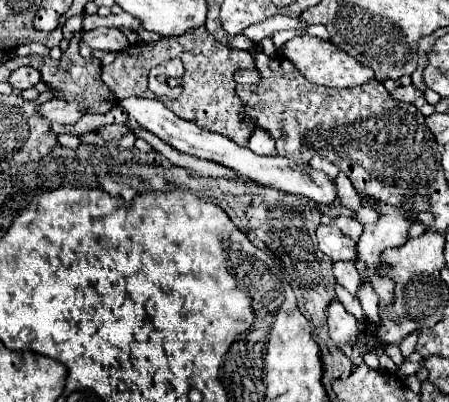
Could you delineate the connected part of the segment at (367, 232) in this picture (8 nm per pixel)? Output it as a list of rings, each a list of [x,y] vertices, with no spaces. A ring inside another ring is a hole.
[[[415,195],[413,197],[413,207],[393,207],[393,205],[375,205],[375,209],[381,213],[381,219],[373,225],[365,225],[363,229],[363,235],[357,243],[357,261],[365,263],[365,277],[369,281],[369,285],[375,289],[377,297],[379,297],[379,309],[385,309],[387,305],[391,305],[393,301],[393,287],[395,283],[391,281],[391,277],[387,275],[381,275],[379,269],[383,267],[383,261],[381,261],[381,253],[389,247],[399,247],[407,241],[407,233],[409,233],[409,225],[411,221],[409,219],[415,219],[415,211],[427,211],[427,197],[421,197],[421,195]]]

